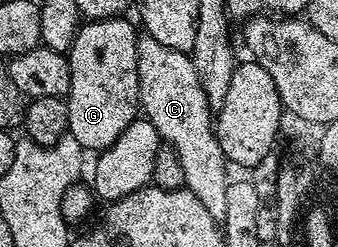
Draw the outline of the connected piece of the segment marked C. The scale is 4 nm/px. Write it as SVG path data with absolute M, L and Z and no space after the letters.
M147 35L137 36L136 46L140 79L139 108L158 131L161 142L170 147L181 161L187 189L198 195L202 207L210 211L217 223L223 222L226 215L226 191L230 184L229 166L214 124L214 110L199 82L195 63L189 54L176 53L173 49L162 47L158 39Z

